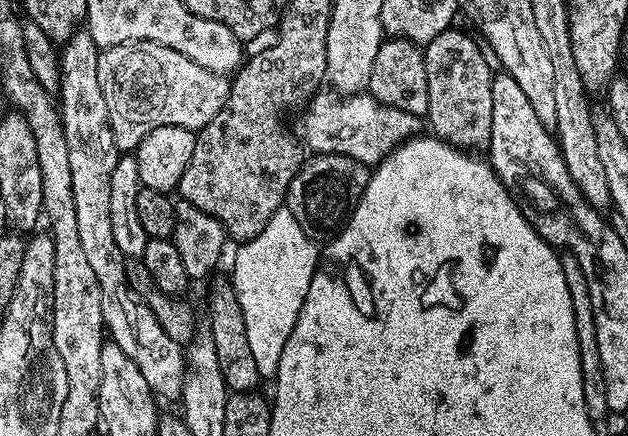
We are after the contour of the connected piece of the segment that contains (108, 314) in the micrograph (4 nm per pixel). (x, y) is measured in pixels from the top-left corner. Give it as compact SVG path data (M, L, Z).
M87 29L73 31L59 52L58 112L66 137L66 153L70 153L78 241L82 241L86 261L90 261L90 269L94 269L94 277L100 283L102 317L111 342L117 343L122 353L142 369L142 377L146 377L153 395L161 400L179 400L184 390L185 348L168 336L151 309L132 292L124 272L126 260L114 242L114 225L110 225L110 173L114 173L121 152L114 145L106 97L102 97L102 85L98 85L99 56Z

